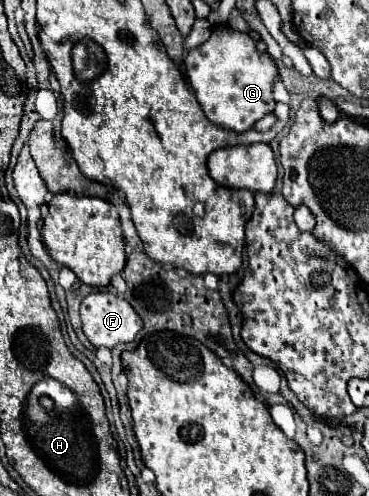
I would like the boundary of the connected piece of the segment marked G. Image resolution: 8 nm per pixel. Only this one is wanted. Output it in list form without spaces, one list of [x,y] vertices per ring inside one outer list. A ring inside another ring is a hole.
[[[217,25],[203,45],[187,51],[185,71],[205,117],[215,125],[243,133],[275,109],[273,85],[279,79],[279,67],[269,53],[257,51],[253,37],[247,33]]]

